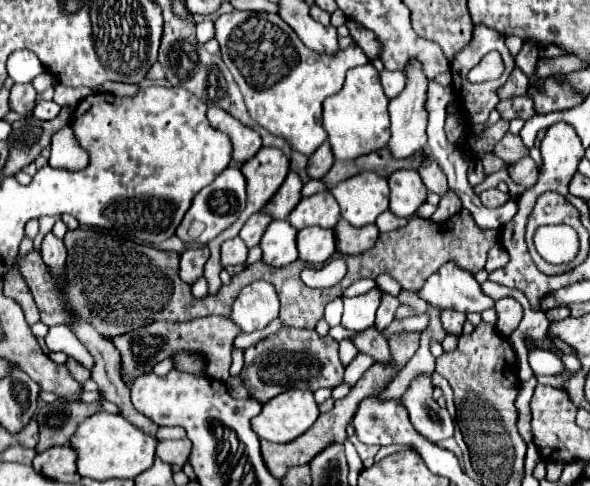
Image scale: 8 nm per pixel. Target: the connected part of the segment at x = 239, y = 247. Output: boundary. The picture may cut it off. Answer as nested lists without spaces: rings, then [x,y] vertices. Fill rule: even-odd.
[[[241,237],[227,239],[221,245],[221,263],[223,265],[239,265],[239,263],[245,263],[247,261],[247,253],[249,253],[249,249],[241,241]]]

